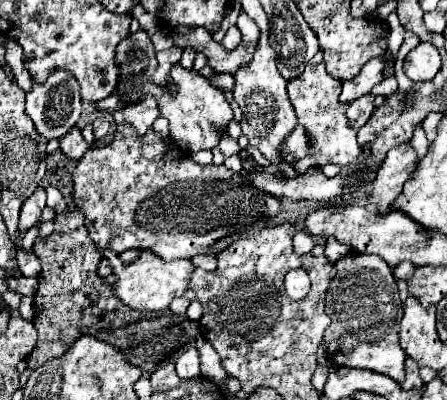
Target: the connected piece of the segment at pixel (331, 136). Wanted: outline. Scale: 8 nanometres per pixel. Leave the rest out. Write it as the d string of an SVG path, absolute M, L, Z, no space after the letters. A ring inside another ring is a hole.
M318 53L308 65L306 65L306 71L288 81L288 97L290 97L290 103L296 111L296 117L298 117L298 123L306 127L310 139L312 139L312 147L314 147L314 153L310 157L306 157L304 161L298 161L294 165L294 169L298 173L304 173L308 167L324 167L328 163L334 163L334 165L348 165L348 163L354 163L360 155L360 145L356 141L356 131L348 125L348 119L346 119L346 103L340 103L338 101L338 95L342 91L342 81L340 79L334 79L326 67L324 67L324 61L322 61L322 53Z

